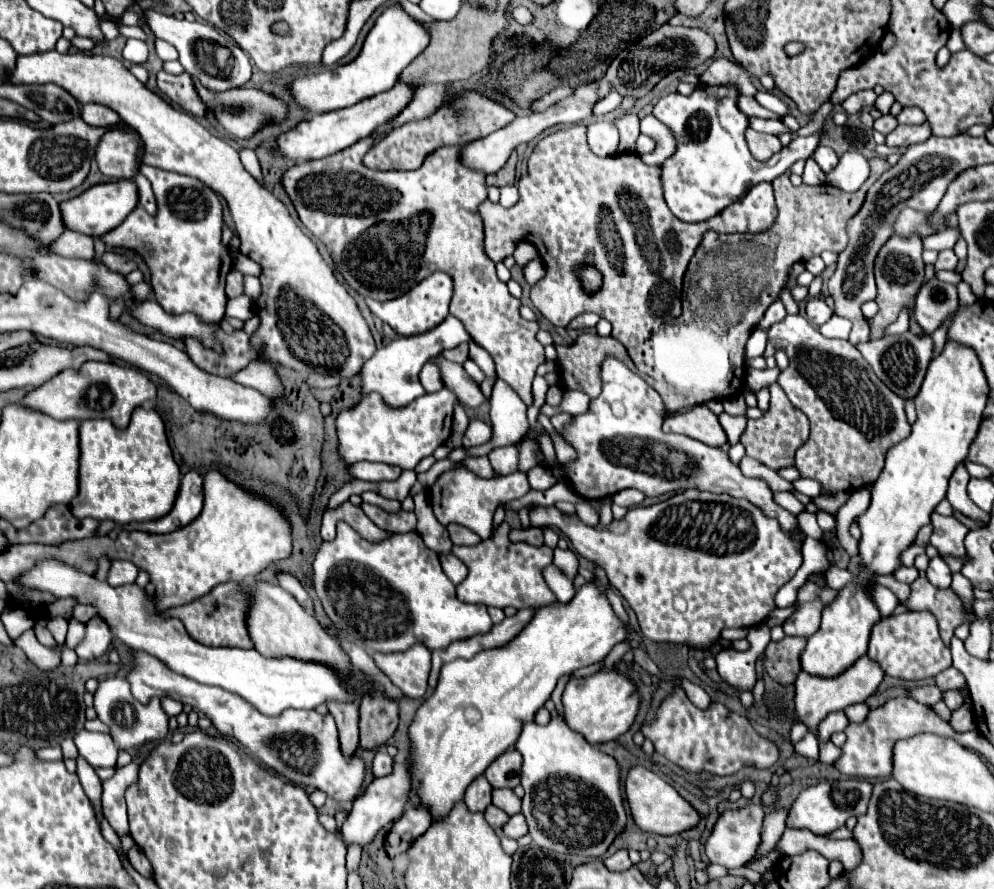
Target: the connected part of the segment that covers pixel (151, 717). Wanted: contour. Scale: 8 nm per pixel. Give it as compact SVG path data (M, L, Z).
M122 676L106 678L100 682L96 694L94 694L94 710L98 718L110 726L112 730L112 740L120 750L130 750L138 748L144 742L150 740L164 740L168 734L168 716L160 706L158 698L152 698L148 706L140 704L130 696L130 684Z

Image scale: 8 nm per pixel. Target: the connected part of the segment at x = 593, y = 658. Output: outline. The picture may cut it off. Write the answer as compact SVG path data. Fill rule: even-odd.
M596 582L584 584L576 596L566 602L554 602L552 606L536 608L534 618L522 628L520 636L514 636L508 644L492 650L478 652L472 660L454 660L444 664L440 670L438 686L430 698L418 708L414 722L410 726L412 740L412 792L410 804L432 808L434 820L448 814L454 802L462 800L466 786L484 770L492 760L496 760L504 750L516 744L524 720L534 720L536 712L548 702L554 692L558 678L574 672L576 668L596 664L608 656L608 652L628 638L628 626L612 610L608 598L598 590Z

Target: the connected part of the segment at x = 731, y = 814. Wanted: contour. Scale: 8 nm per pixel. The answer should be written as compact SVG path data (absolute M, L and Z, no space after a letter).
M750 802L744 808L726 810L718 818L718 822L716 822L716 826L714 826L714 830L712 830L712 834L706 842L706 854L708 854L710 862L726 866L730 870L732 868L742 868L746 862L750 862L756 856L760 840L762 840L762 836L760 836L762 820L764 820L764 806L762 804Z

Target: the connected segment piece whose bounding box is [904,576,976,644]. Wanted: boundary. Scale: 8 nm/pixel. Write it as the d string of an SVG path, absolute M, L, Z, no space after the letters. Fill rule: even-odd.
M920 576L912 582L912 594L908 598L908 602L904 602L910 610L928 610L938 618L938 626L940 626L940 636L944 640L944 644L950 644L954 630L968 622L972 624L976 620L976 614L972 610L968 610L962 602L962 598L958 594L954 594L954 590L946 588L940 590L936 586L932 586L928 582L928 578Z

